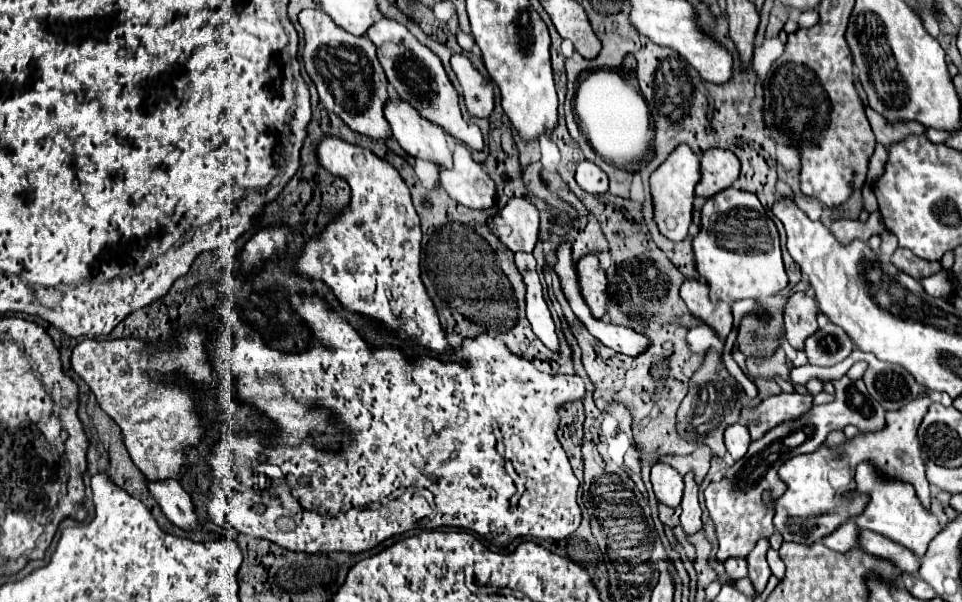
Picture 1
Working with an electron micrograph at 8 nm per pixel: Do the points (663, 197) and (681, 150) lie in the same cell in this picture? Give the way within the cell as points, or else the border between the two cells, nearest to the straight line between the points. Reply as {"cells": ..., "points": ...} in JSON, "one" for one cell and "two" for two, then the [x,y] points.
{"cells":"one","points":[[678,174]]}

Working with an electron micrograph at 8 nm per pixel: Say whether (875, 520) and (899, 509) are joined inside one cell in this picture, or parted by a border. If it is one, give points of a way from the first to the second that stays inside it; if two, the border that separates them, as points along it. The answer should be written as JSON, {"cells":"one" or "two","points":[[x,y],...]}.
{"cells":"one","points":[[887,516]]}

